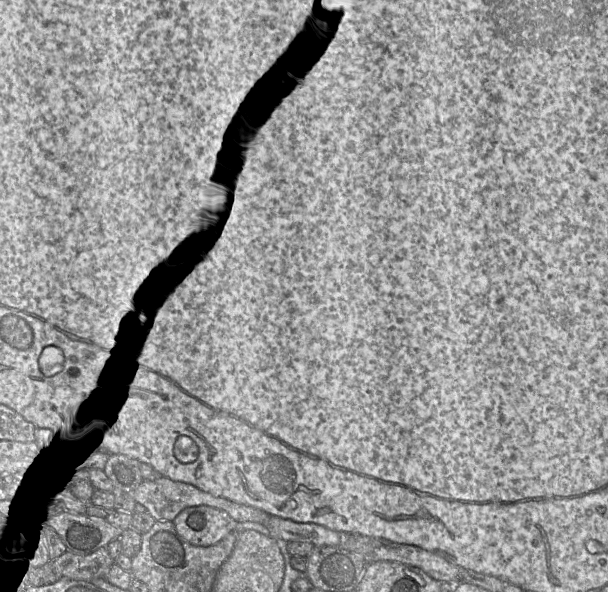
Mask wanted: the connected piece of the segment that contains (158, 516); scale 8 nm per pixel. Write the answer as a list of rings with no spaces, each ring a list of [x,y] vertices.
[[[160,477],[153,481],[143,480],[142,483],[129,493],[135,501],[145,508],[156,521],[173,521],[176,516],[186,508],[192,506],[207,505],[227,512],[236,522],[257,522],[263,523],[271,516],[267,512],[253,506],[237,503],[229,499],[214,496],[191,484],[174,481],[167,477]]]

